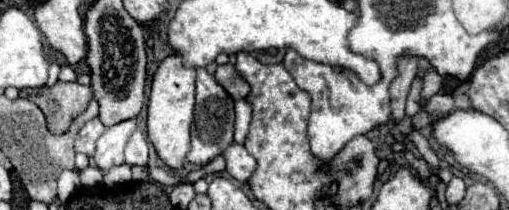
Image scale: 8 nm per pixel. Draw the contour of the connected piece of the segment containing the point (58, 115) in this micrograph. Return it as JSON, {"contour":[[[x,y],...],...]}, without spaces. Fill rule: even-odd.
{"contour":[[[57,82],[51,88],[43,86],[23,90],[21,96],[29,98],[43,110],[49,132],[63,134],[69,130],[69,124],[89,106],[93,90],[91,86],[83,86],[79,82]]]}

